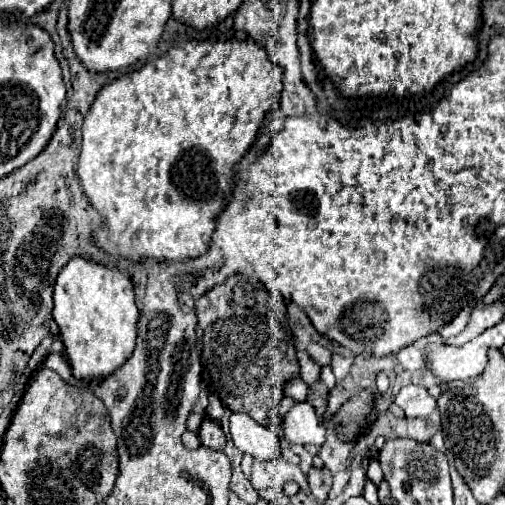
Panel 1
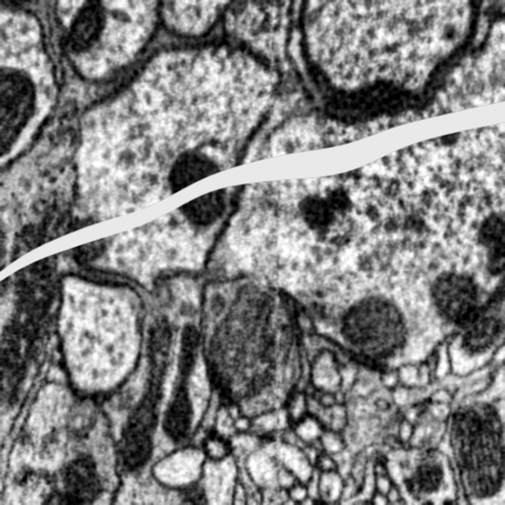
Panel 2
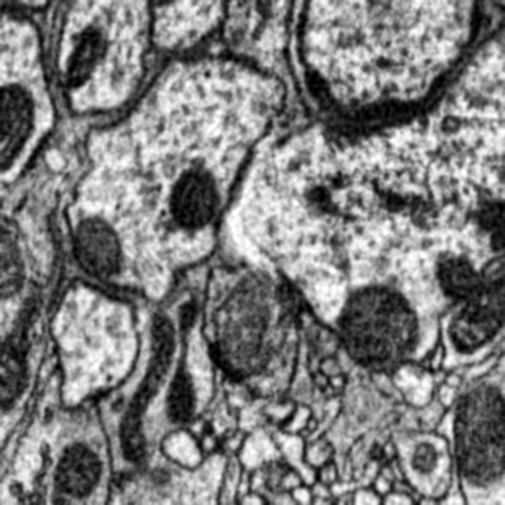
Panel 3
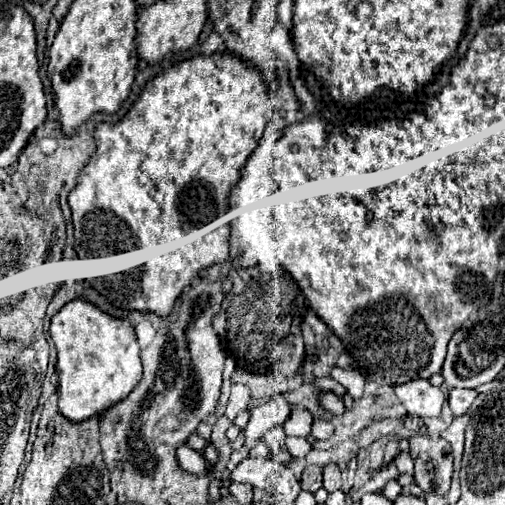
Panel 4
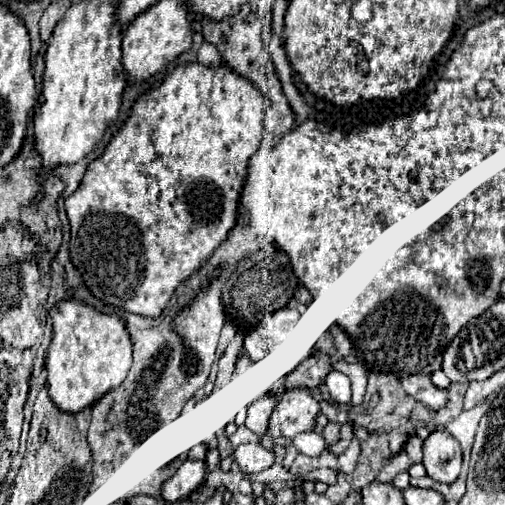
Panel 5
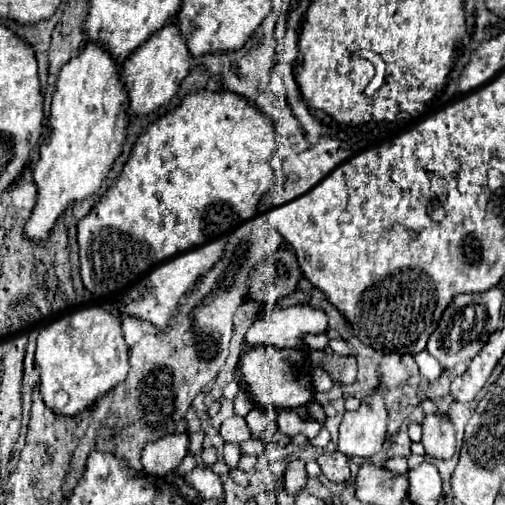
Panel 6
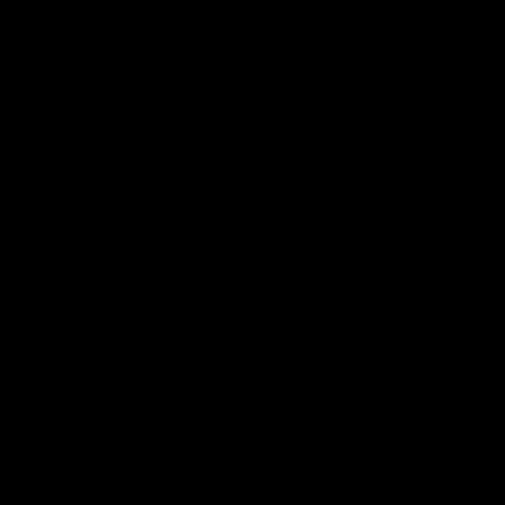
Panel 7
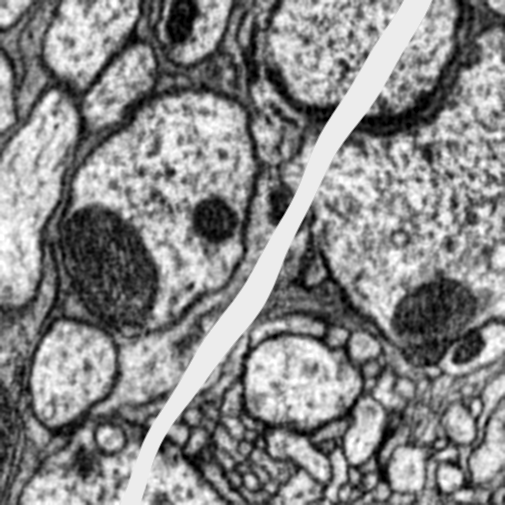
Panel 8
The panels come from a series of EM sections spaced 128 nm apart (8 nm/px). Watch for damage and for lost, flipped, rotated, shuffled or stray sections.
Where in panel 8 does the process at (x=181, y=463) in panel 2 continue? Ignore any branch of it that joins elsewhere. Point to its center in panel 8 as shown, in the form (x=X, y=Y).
(x=179, y=434)

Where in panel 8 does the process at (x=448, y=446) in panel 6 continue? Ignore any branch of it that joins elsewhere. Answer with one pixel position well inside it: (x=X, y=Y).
(x=460, y=425)

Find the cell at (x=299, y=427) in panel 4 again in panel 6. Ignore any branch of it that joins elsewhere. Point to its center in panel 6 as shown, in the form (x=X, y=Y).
(x=259, y=420)

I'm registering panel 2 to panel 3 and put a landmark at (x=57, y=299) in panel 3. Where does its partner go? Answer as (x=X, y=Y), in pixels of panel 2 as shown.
(x=58, y=301)

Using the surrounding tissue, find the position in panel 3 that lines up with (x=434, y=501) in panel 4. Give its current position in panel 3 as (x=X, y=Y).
(x=431, y=491)

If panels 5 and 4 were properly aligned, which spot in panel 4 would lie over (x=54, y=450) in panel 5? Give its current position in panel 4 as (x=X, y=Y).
(x=61, y=466)

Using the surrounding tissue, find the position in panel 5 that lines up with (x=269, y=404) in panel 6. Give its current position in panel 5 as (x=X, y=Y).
(x=279, y=419)

